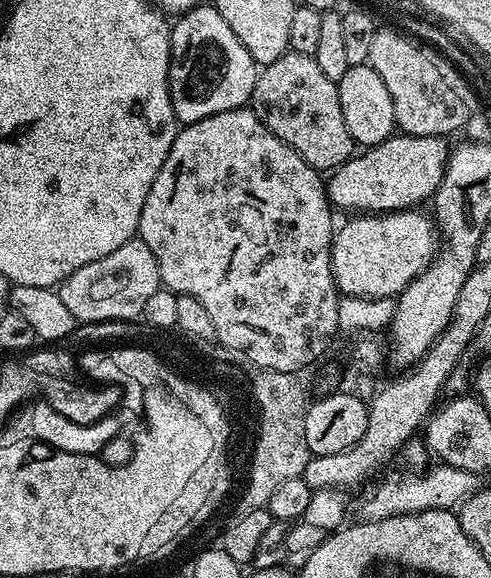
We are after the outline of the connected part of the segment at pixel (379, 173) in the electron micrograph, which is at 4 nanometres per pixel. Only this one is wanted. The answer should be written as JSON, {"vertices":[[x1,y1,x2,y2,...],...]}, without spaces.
{"vertices":[[393,134,385,142,368,147,367,152,356,154,346,160,341,167,334,169,326,181,327,198,336,209,352,208,355,214,386,214,414,209,422,200,430,201,439,188,449,155,448,141,441,136,409,136]]}

